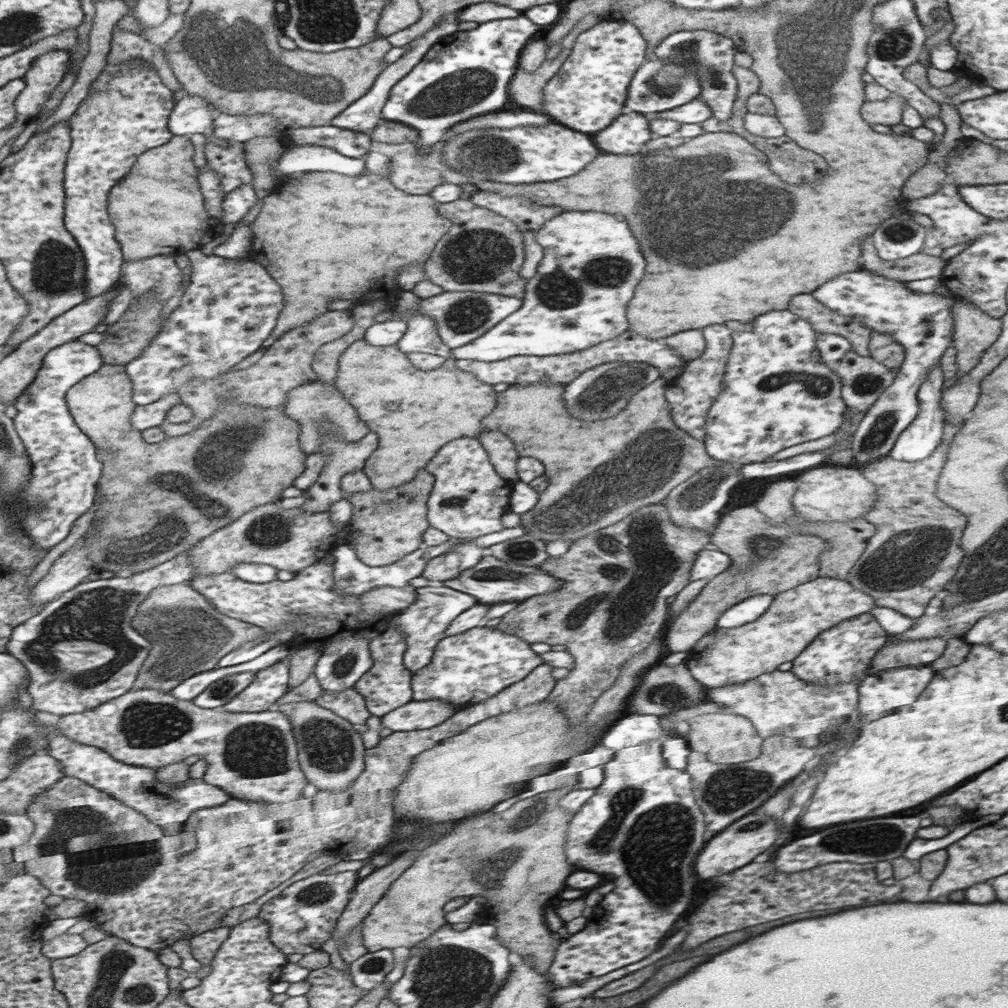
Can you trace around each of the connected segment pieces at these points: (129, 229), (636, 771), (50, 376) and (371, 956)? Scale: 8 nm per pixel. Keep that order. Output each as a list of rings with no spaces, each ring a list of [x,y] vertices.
[[[175,136],[168,144],[146,152],[134,172],[114,188],[110,212],[126,262],[169,252],[187,255],[224,234],[225,223],[209,211],[201,173],[194,162],[196,146],[190,137]]]
[[[651,740],[646,744],[640,744],[634,747],[625,747],[624,750],[617,753],[616,758],[611,763],[604,766],[604,780],[596,788],[593,796],[581,806],[581,809],[575,813],[568,824],[566,830],[566,860],[570,864],[576,864],[584,870],[590,872],[606,872],[606,876],[630,876],[634,880],[636,888],[640,892],[650,892],[646,894],[646,902],[632,902],[626,906],[634,906],[632,910],[636,914],[636,934],[630,934],[630,940],[626,938],[616,938],[616,936],[598,936],[598,930],[594,924],[588,924],[584,930],[580,930],[574,936],[567,936],[561,948],[557,949],[556,958],[552,966],[546,972],[550,977],[550,984],[553,988],[569,987],[570,985],[580,984],[588,978],[608,975],[608,972],[617,971],[622,966],[637,963],[645,959],[648,954],[653,954],[658,948],[660,940],[666,938],[666,932],[674,926],[674,922],[688,910],[688,902],[692,898],[692,888],[698,880],[694,874],[694,862],[698,852],[704,848],[704,814],[698,808],[698,803],[694,800],[694,791],[692,791],[692,777],[690,773],[684,770],[673,769],[669,767],[669,760],[665,759],[665,748],[660,744],[661,740]]]
[[[76,339],[74,342],[57,346],[49,352],[44,361],[38,378],[30,385],[30,388],[22,394],[16,404],[18,414],[15,417],[17,430],[25,440],[30,459],[34,464],[34,476],[29,486],[22,490],[22,502],[16,502],[22,505],[22,524],[27,534],[33,538],[38,547],[51,549],[64,542],[72,530],[74,524],[90,512],[90,508],[96,504],[98,496],[98,484],[102,480],[105,472],[105,464],[98,457],[98,445],[82,430],[78,425],[76,418],[69,406],[69,391],[77,387],[82,380],[88,379],[94,373],[102,370],[105,366],[104,354],[92,344],[86,344],[82,339]]]
[[[384,949],[368,952],[360,959],[356,959],[349,965],[353,983],[364,992],[380,986],[386,975],[394,968],[395,953]]]

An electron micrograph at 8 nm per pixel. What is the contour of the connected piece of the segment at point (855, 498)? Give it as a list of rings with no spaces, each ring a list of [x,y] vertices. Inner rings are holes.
[[[816,468],[808,470],[800,476],[802,486],[793,496],[792,507],[797,510],[798,516],[810,522],[846,522],[863,518],[866,512],[878,500],[875,486],[860,472],[850,468]]]

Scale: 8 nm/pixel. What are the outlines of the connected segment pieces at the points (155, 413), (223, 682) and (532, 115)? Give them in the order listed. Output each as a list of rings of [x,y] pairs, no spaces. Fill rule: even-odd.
[[[178,393],[170,394],[158,403],[146,406],[137,406],[132,416],[133,428],[136,431],[144,431],[149,428],[164,426],[168,423],[168,412],[174,406],[182,404]]]
[[[249,671],[219,679],[194,701],[202,708],[224,709],[236,696],[250,687],[256,681],[256,677],[256,672]]]
[[[492,112],[486,116],[474,116],[450,128],[455,134],[478,128],[514,128],[514,126],[546,126],[555,120],[546,113],[536,112]]]

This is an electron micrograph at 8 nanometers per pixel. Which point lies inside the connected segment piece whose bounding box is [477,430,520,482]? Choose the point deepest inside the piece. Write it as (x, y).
(500, 449)

